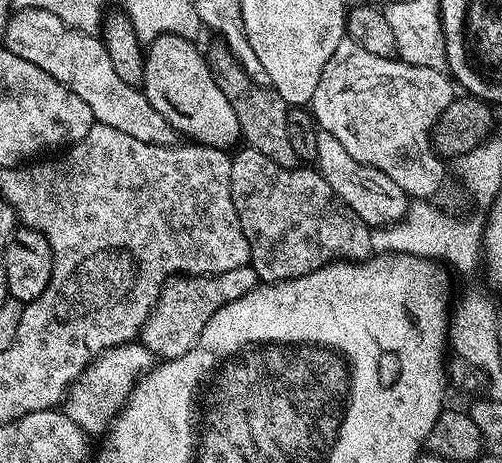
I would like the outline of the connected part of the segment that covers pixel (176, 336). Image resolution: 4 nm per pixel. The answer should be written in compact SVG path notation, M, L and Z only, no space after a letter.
M248 263L240 267L232 267L230 271L224 271L217 275L175 275L171 277L162 286L160 295L154 304L154 310L151 311L148 319L142 325L140 343L149 353L154 354L155 358L162 361L171 361L180 355L188 355L188 351L192 351L196 339L200 339L200 331L204 331L208 319L212 319L212 315L216 313L219 307L243 297L248 291L255 289L259 283L256 271Z

